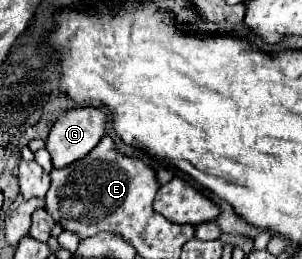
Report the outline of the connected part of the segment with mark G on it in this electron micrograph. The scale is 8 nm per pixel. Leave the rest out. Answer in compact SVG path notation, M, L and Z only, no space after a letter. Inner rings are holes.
M95 106L67 110L47 136L47 150L55 168L65 168L87 156L105 136L105 114Z

